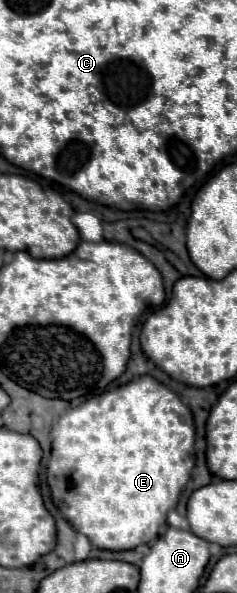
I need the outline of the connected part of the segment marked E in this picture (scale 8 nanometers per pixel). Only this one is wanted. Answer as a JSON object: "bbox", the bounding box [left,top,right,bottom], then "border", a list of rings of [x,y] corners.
{"bbox":[48,375,194,551],"border":[[[144,375],[138,381],[126,383],[124,387],[118,387],[118,389],[104,391],[104,393],[100,393],[100,395],[84,401],[82,405],[74,407],[74,409],[68,409],[58,419],[58,423],[52,427],[52,437],[54,437],[54,441],[52,441],[52,459],[48,463],[48,479],[50,479],[52,497],[54,497],[54,501],[62,503],[62,505],[58,505],[58,509],[64,513],[64,517],[72,523],[72,527],[78,533],[84,533],[94,547],[108,549],[108,551],[134,549],[134,547],[150,543],[150,541],[154,541],[158,537],[160,527],[166,525],[168,511],[176,507],[178,497],[180,497],[184,485],[188,483],[192,467],[194,467],[194,415],[192,415],[190,407],[184,405],[174,391],[170,391],[160,381],[154,381],[150,375]]]}

